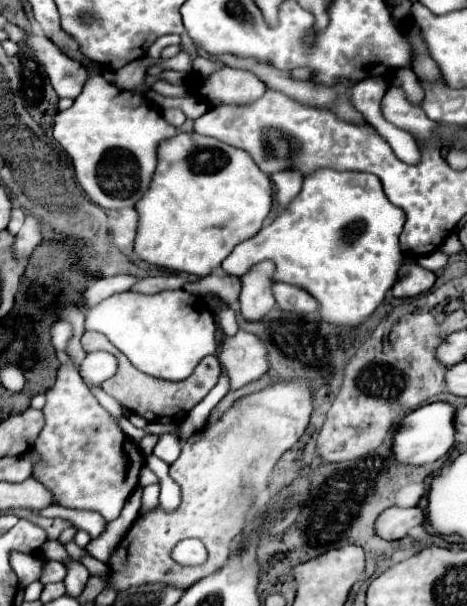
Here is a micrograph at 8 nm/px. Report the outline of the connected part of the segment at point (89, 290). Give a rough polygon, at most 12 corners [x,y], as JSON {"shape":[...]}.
{"shape":[[129,276],[99,278],[83,292],[85,306],[111,294],[127,292],[141,278]]}

